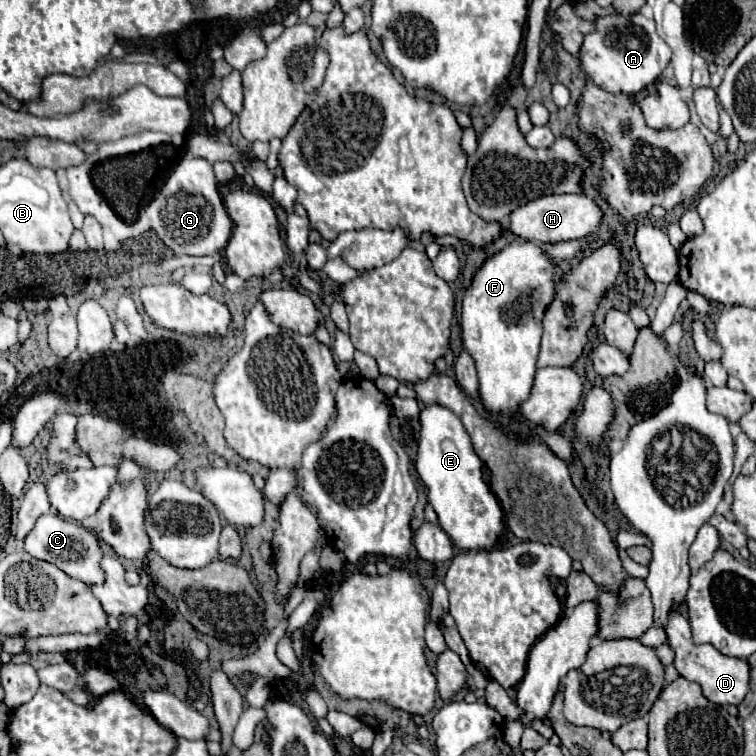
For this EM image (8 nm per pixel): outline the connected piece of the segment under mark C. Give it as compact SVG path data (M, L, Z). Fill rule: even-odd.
M46 514L40 516L30 534L24 538L24 550L32 554L34 558L46 560L60 570L64 570L68 576L84 582L84 584L102 584L104 582L104 572L100 568L100 558L102 550L98 546L98 540L92 532L86 528L74 524L72 520L58 518L56 514Z

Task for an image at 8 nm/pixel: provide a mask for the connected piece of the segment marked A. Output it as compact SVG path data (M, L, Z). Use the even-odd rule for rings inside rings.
M608 14L594 20L594 32L584 36L576 58L586 74L586 80L602 90L614 94L638 94L662 74L672 58L672 50L658 36L654 20L648 20L642 14Z

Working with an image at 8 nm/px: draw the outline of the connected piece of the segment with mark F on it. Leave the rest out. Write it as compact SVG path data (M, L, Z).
M516 238L504 250L484 260L482 268L474 274L470 286L464 292L460 312L462 342L468 354L472 354L472 358L476 360L476 370L480 378L480 398L486 410L490 414L502 416L504 420L510 420L508 414L518 412L520 402L530 396L542 338L542 316L554 300L554 268L556 262L550 258L542 242Z

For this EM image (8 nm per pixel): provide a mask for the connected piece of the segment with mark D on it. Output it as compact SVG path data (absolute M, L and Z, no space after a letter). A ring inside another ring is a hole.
M670 610L668 612L668 620L664 624L664 632L668 636L668 644L674 650L674 666L678 670L680 676L684 676L690 682L696 682L702 686L704 696L714 702L714 704L740 704L742 698L746 696L748 688L748 680L750 680L750 666L746 660L740 658L730 658L730 656L722 656L712 644L702 644L696 646L692 642L692 634L690 634L690 626L688 620L678 612L678 610Z

